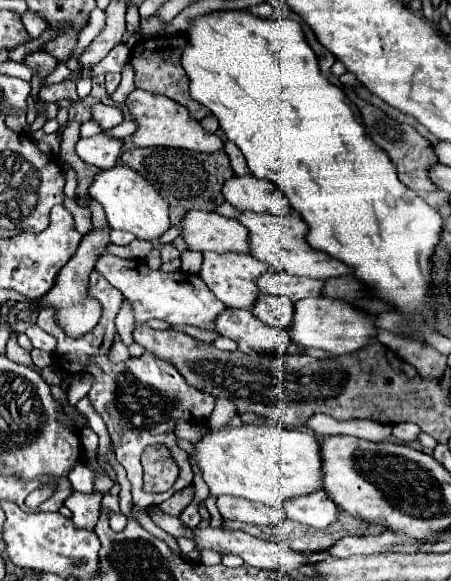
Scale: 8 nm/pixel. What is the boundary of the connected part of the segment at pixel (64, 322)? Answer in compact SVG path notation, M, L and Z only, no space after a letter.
M105 228L105 230L93 230L93 232L85 234L83 240L81 240L81 244L79 244L77 254L57 274L53 288L45 296L37 298L29 308L21 310L19 316L17 316L17 320L27 320L35 310L41 312L45 308L51 308L55 312L55 320L57 320L59 328L67 336L79 338L79 336L85 336L87 332L91 332L97 326L97 320L101 318L101 304L89 294L89 272L93 270L97 256L105 252L107 244L109 244L109 228Z

